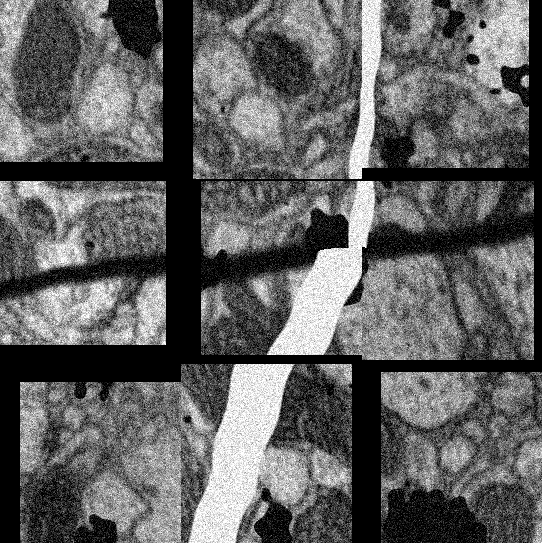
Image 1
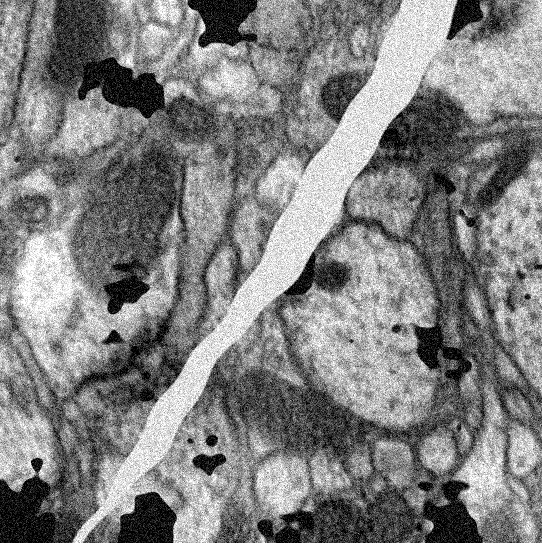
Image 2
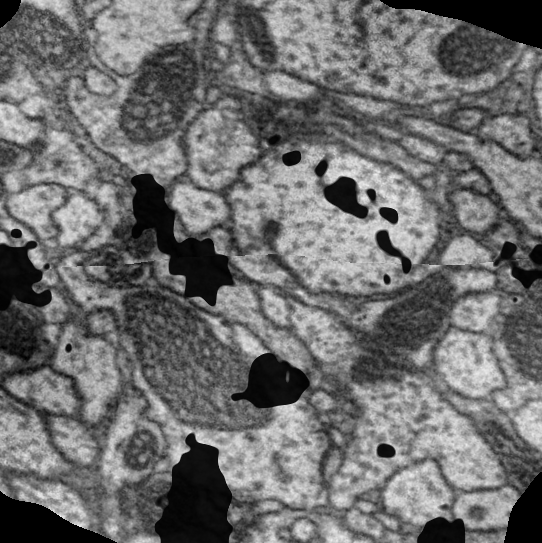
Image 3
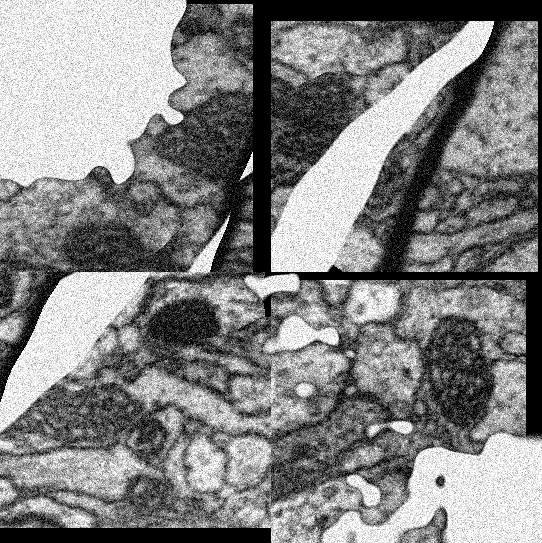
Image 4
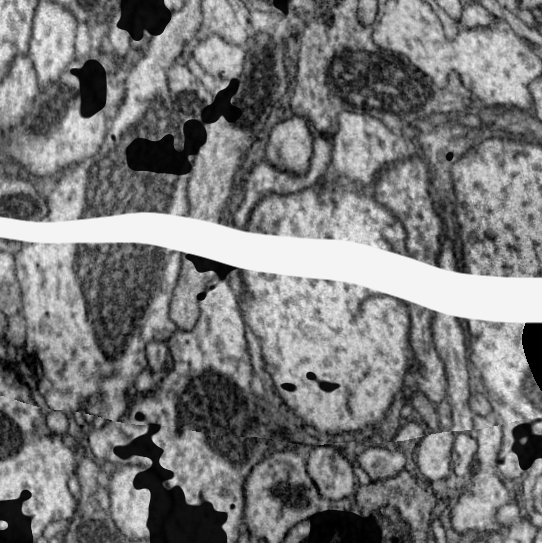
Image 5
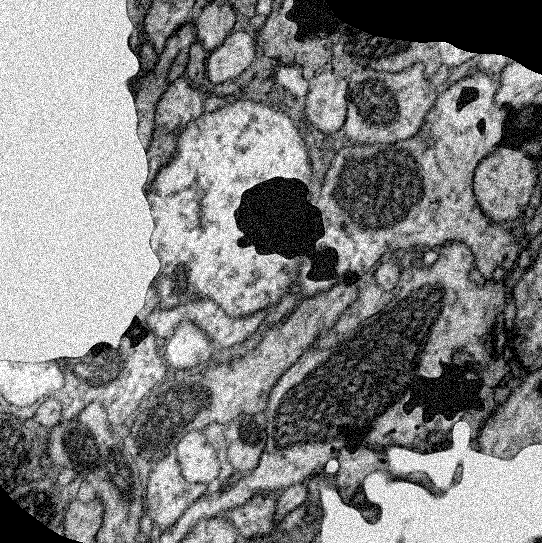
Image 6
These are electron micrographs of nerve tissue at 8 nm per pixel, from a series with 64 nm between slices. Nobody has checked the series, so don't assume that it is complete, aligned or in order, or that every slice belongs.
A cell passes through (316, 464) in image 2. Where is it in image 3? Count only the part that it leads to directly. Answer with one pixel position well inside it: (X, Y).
(477, 311)

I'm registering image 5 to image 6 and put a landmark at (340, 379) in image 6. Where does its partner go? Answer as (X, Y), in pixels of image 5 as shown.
(141, 204)

